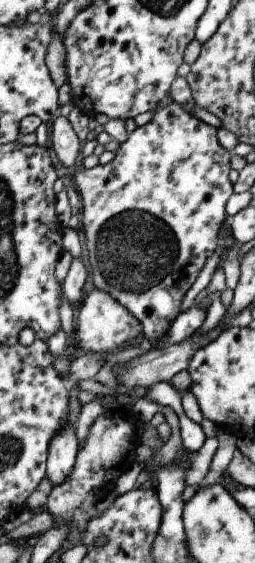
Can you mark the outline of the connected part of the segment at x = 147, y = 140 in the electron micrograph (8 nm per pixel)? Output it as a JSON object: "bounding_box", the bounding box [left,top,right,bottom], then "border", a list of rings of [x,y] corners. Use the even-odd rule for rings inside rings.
{"bounding_box":[69,100,234,348],"border":[[[173,100],[171,104],[165,108],[159,108],[153,118],[145,126],[137,127],[134,132],[129,134],[129,138],[120,144],[115,152],[115,158],[102,166],[99,164],[95,168],[87,170],[81,166],[77,168],[74,176],[69,178],[69,182],[73,183],[80,201],[83,203],[81,209],[83,211],[83,230],[85,231],[85,246],[87,246],[87,254],[89,254],[89,264],[91,264],[91,278],[95,287],[106,294],[109,294],[113,299],[116,299],[129,313],[137,318],[137,321],[142,324],[142,332],[146,338],[146,347],[160,348],[164,343],[164,335],[169,329],[174,319],[181,312],[182,299],[193,286],[197,276],[205,267],[205,262],[213,255],[213,252],[218,248],[218,239],[220,238],[220,229],[227,220],[226,205],[229,198],[234,194],[234,186],[229,181],[228,175],[230,172],[230,158],[233,156],[229,153],[218,140],[218,130],[213,126],[202,122],[194,115],[186,112],[177,102]]]}

